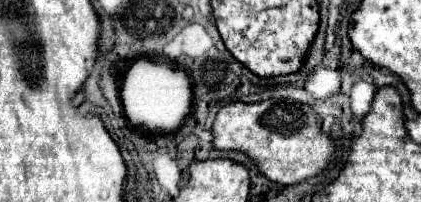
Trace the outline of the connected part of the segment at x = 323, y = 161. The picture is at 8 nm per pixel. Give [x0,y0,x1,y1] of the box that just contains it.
[213,100,335,184]

